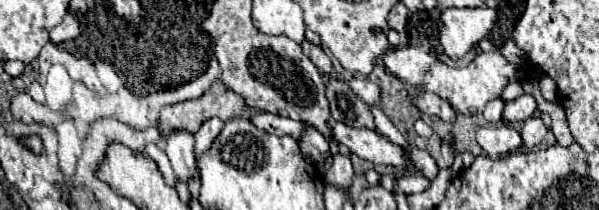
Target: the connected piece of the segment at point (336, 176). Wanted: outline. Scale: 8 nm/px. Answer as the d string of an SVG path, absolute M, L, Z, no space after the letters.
M340 153L333 156L333 163L326 171L326 179L336 187L348 187L353 180L354 170L349 157Z

